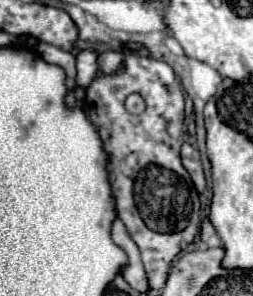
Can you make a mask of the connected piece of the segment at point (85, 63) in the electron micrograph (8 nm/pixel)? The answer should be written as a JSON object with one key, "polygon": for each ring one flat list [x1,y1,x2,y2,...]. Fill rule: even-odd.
{"polygon":[[82,49,76,57,76,67,78,67,78,77,76,77,76,87,86,89,100,73,98,65,98,55,100,51,94,49]]}

